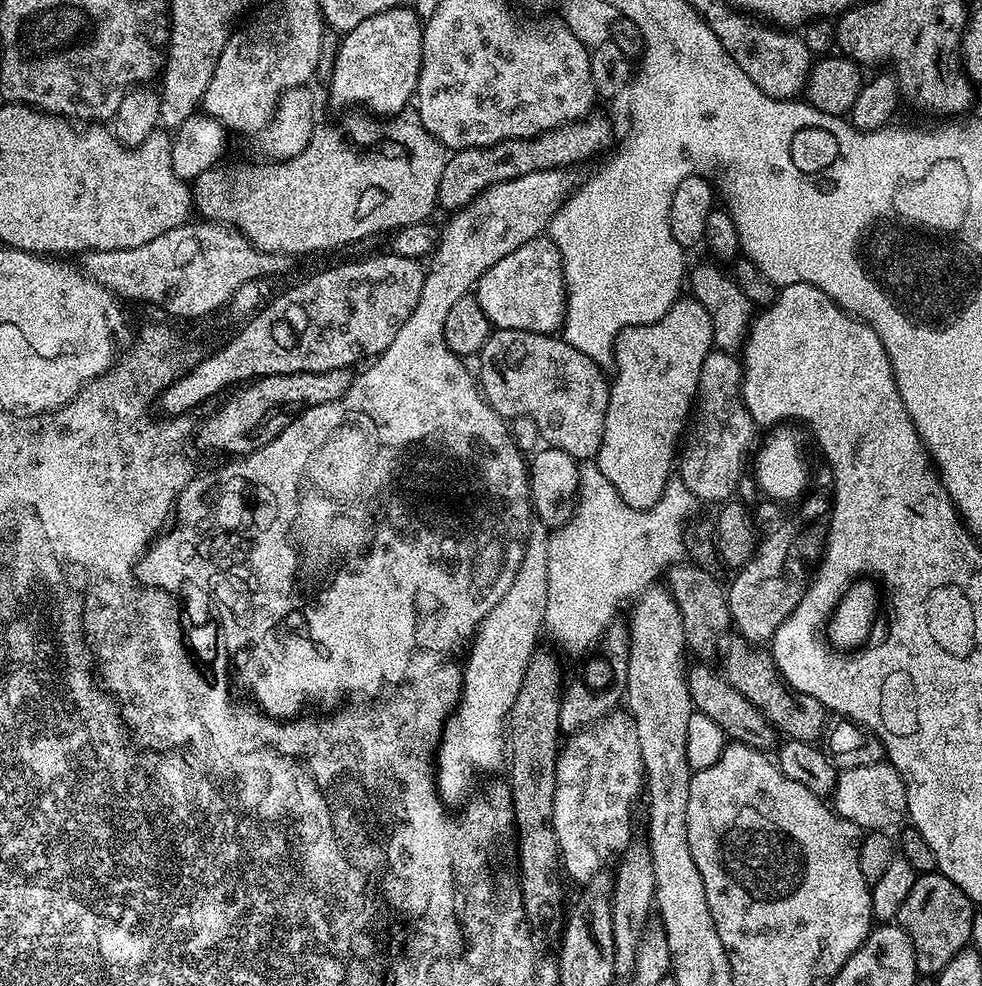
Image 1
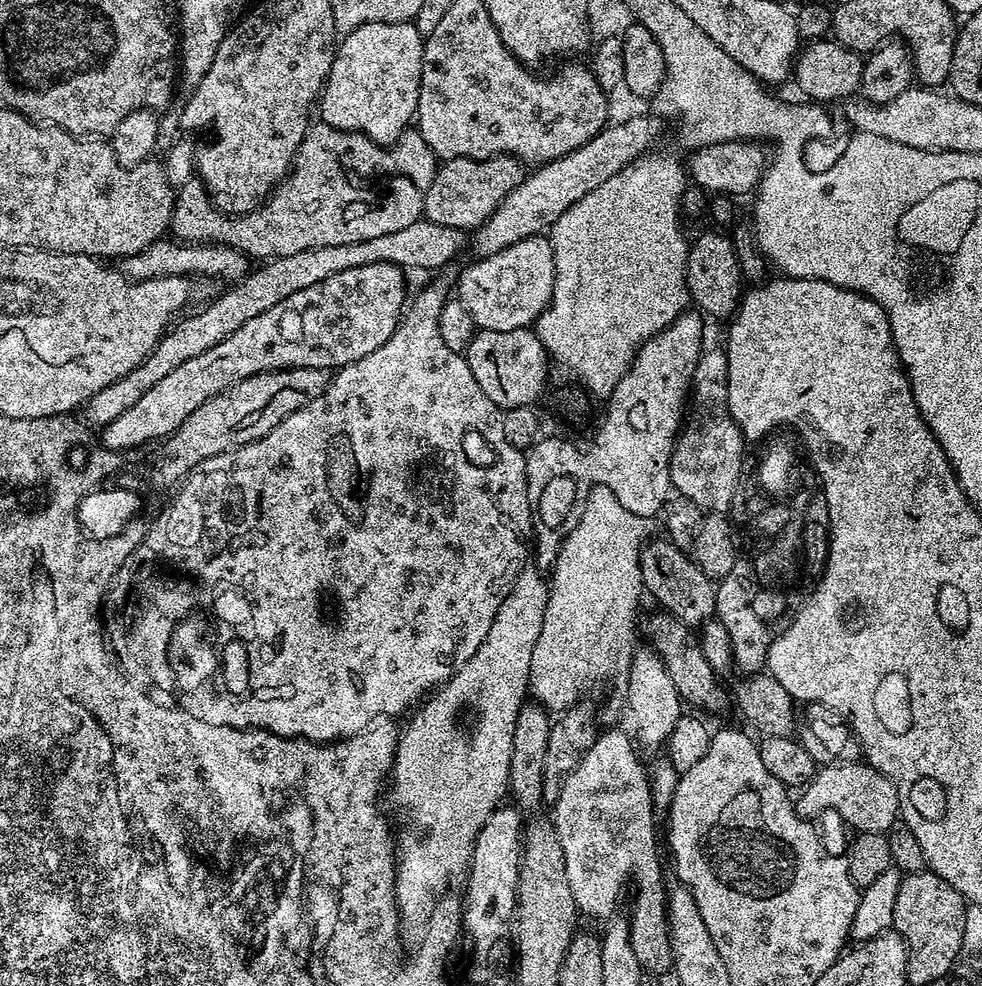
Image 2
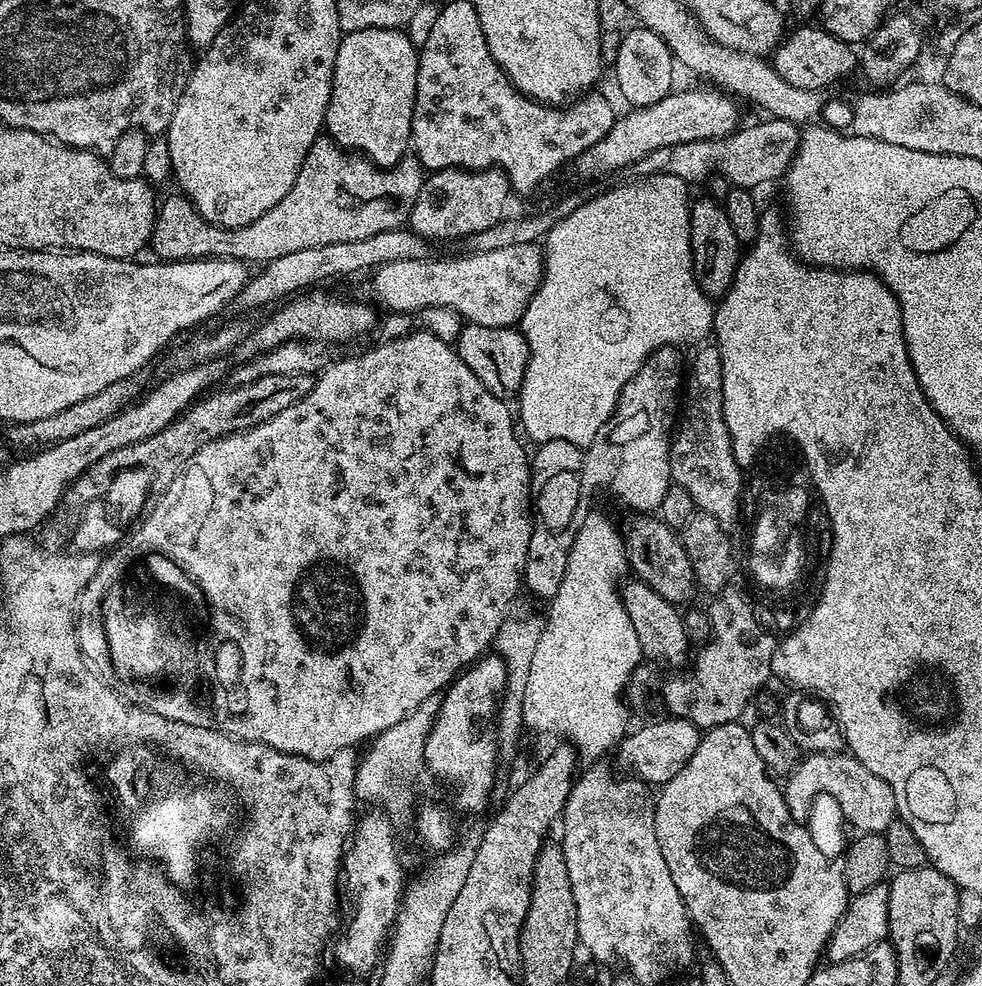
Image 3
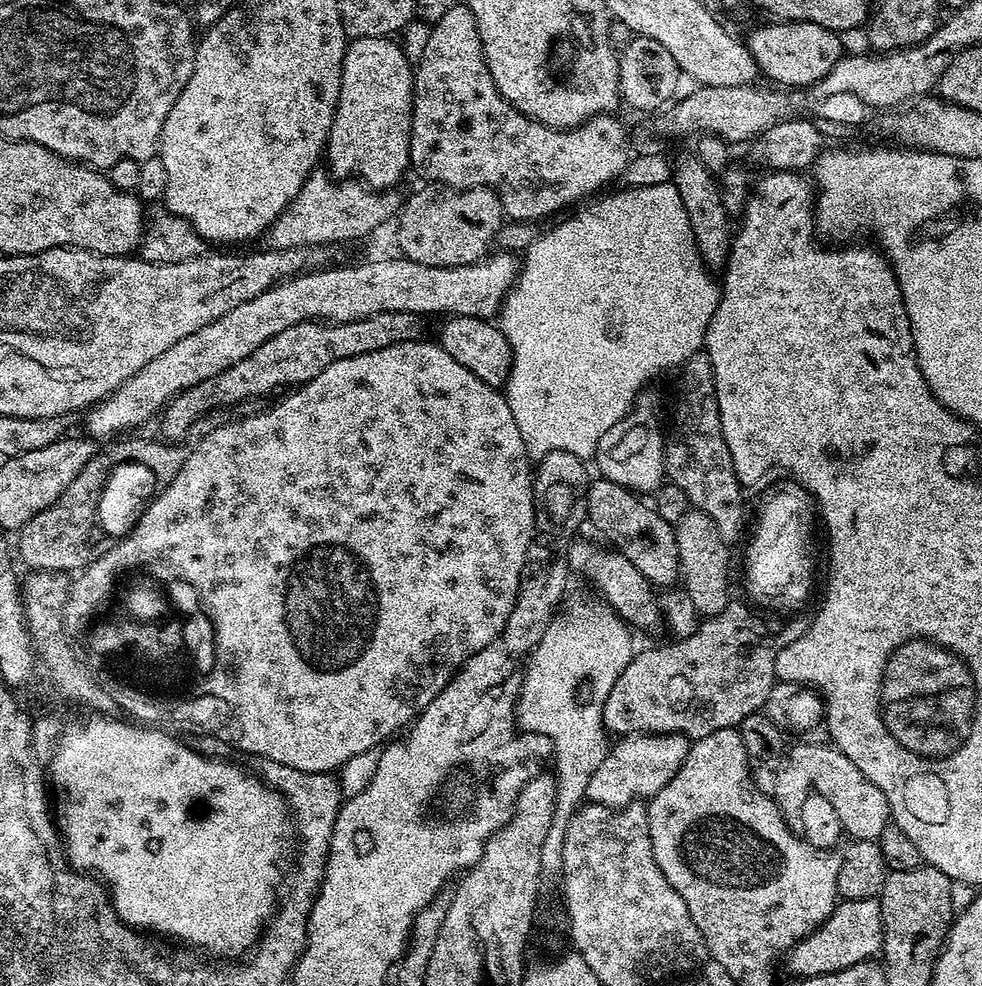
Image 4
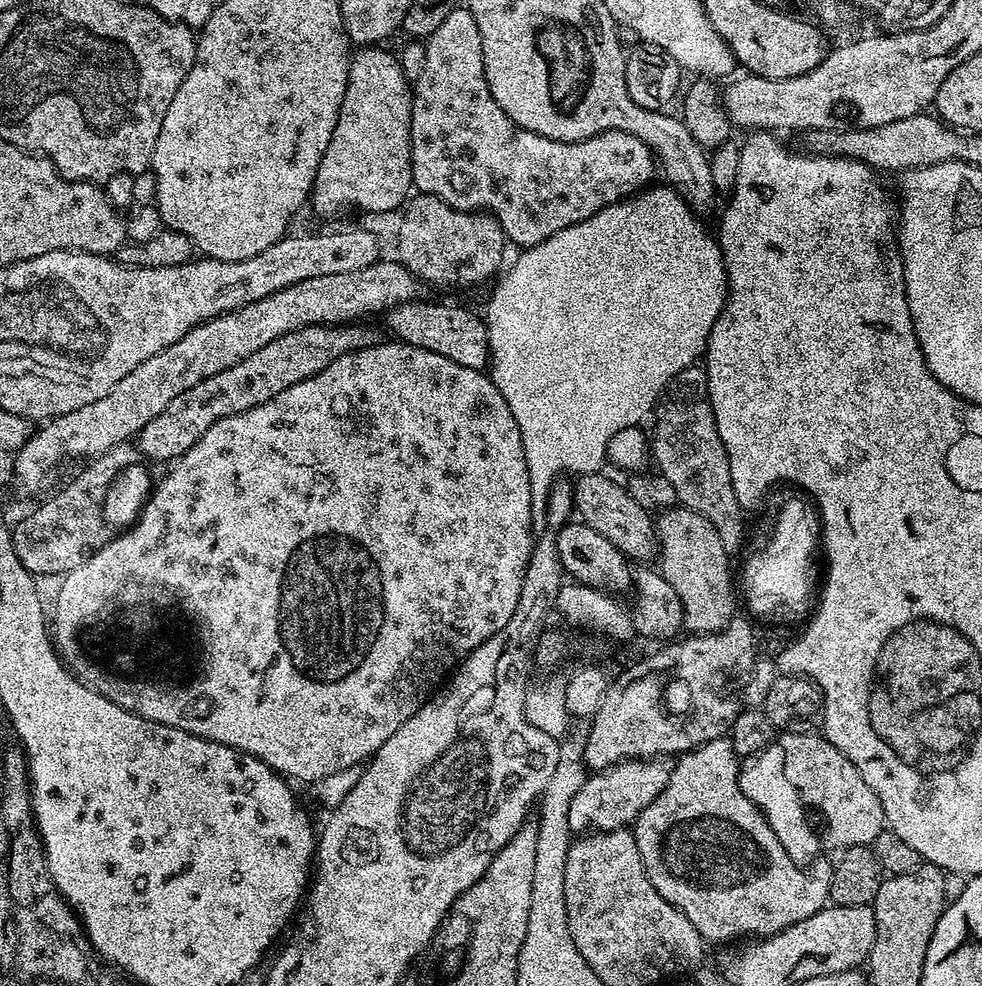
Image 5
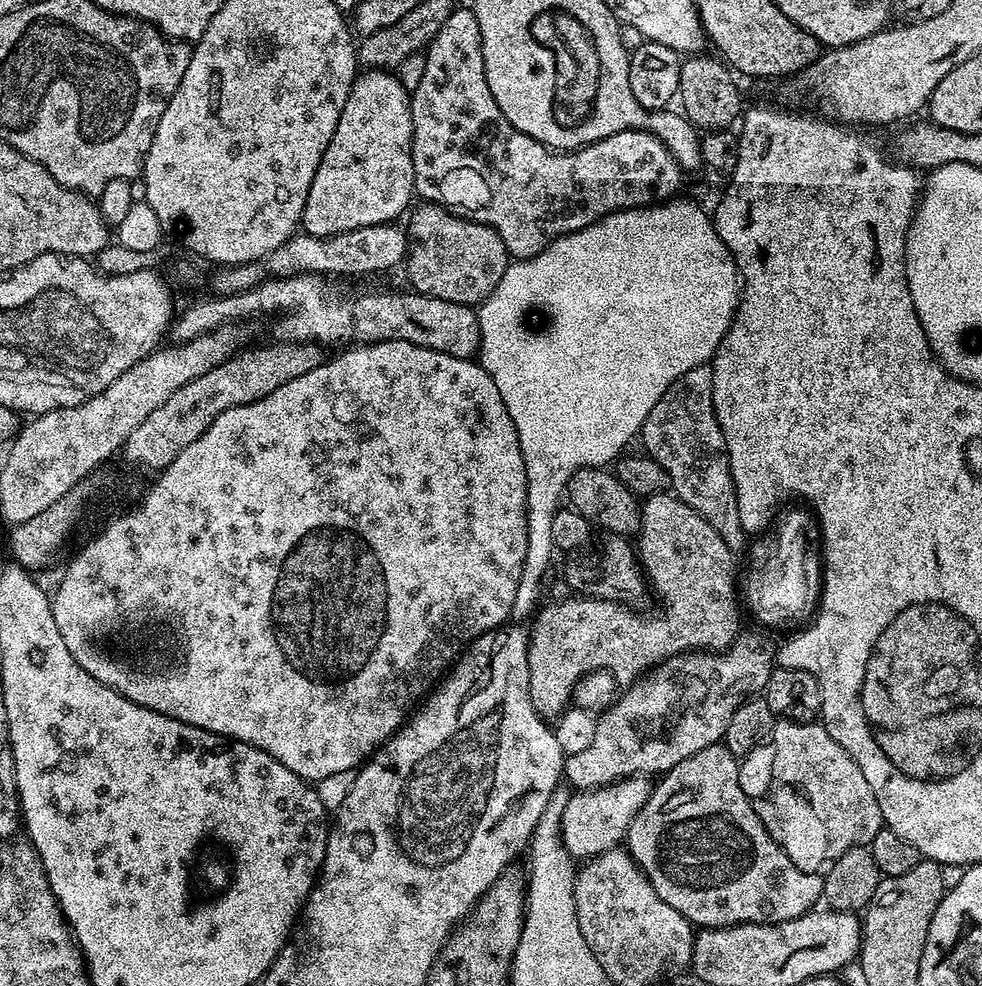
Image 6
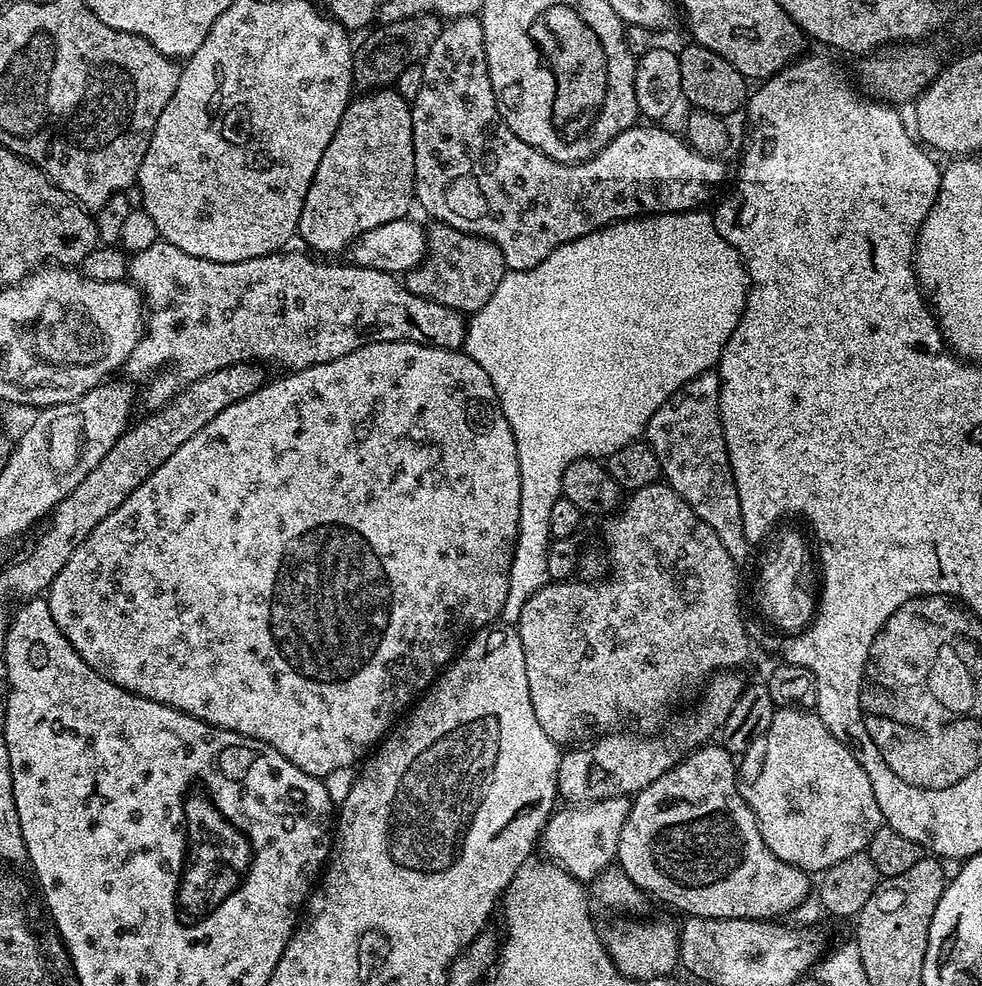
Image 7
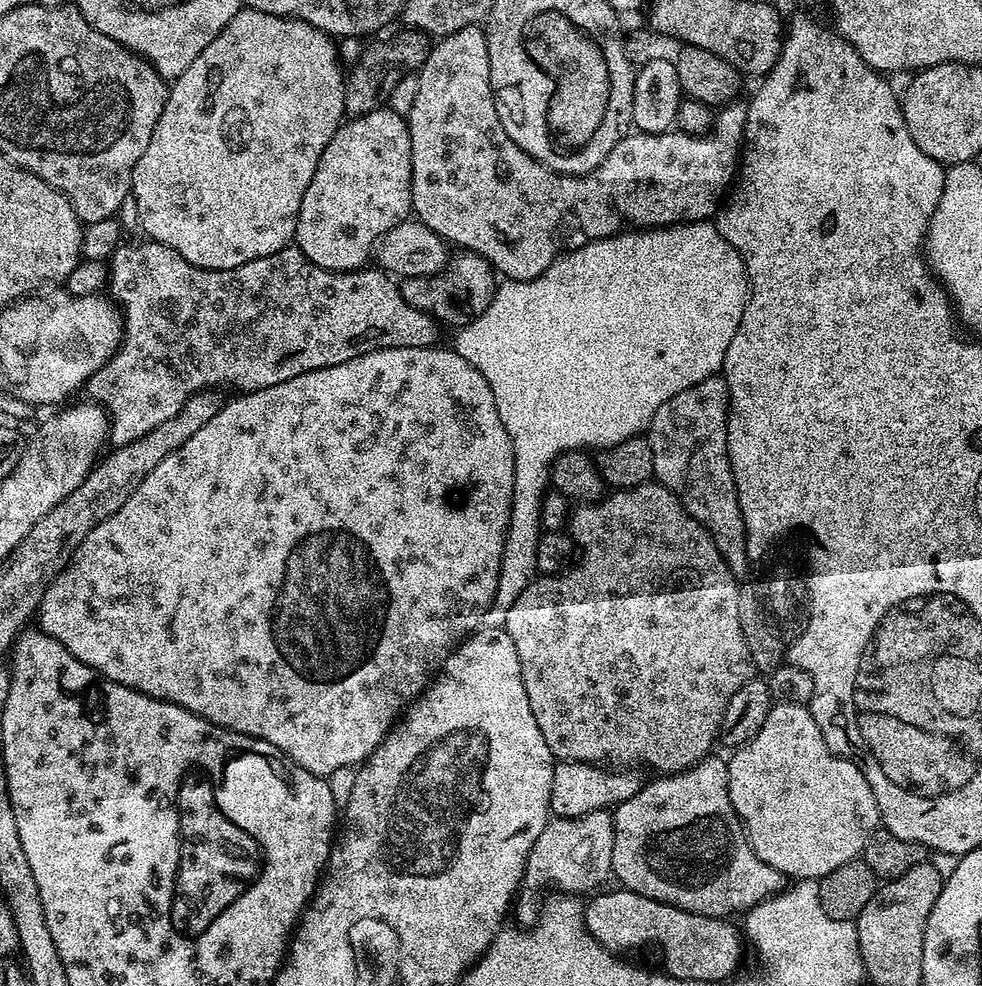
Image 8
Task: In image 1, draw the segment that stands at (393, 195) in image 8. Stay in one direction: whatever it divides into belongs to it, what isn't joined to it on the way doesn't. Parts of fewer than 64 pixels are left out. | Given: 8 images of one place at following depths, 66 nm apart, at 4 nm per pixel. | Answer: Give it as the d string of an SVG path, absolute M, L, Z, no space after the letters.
M415 7L391 8L366 22L358 22L354 30L343 33L340 45L336 48L336 57L332 60L332 77L328 80L328 96L340 110L363 110L377 118L397 116L413 103L422 66L422 38L424 25L416 15Z

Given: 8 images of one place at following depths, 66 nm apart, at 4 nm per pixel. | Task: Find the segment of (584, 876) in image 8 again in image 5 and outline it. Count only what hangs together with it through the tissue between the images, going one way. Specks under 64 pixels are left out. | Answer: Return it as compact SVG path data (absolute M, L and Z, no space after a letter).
M660 758L623 760L611 768L593 771L585 779L582 790L570 801L570 830L584 834L589 830L612 832L615 828L628 828L640 812L662 794L671 773L671 767Z

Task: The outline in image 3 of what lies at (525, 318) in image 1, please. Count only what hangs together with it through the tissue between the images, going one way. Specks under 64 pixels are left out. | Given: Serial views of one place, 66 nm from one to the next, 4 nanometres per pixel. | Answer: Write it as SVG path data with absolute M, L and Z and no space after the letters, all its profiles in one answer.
M532 243L526 245L507 246L496 250L485 250L482 253L468 252L463 254L457 260L434 260L434 258L427 258L422 260L399 260L398 262L390 262L384 264L381 268L375 269L371 273L372 292L376 295L375 303L381 309L388 312L406 312L409 314L419 314L424 308L433 308L434 306L450 306L454 310L458 310L458 314L464 317L465 321L470 324L477 324L478 326L498 326L499 328L513 327L519 321L521 314L526 310L526 306L532 301L534 293L540 289L540 281L544 279L544 254L539 243Z

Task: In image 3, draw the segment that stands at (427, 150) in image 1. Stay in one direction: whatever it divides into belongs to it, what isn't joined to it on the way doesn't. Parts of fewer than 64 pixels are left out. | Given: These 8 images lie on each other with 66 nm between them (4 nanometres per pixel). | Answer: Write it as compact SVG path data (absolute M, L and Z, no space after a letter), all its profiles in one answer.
M321 134L314 146L310 146L302 162L302 170L298 170L298 178L294 186L290 186L290 194L286 194L286 198L282 198L282 202L278 202L274 210L266 210L262 218L250 222L250 226L219 228L217 224L206 222L206 218L198 214L187 196L175 194L176 196L168 196L165 200L163 197L156 209L150 252L156 255L153 257L164 262L221 256L227 260L242 260L252 266L263 266L274 258L294 254L294 250L310 250L310 246L330 246L334 242L358 242L358 238L370 238L374 234L405 227L408 215L414 210L414 202L418 202L423 181L424 169L415 155L405 155L393 168L380 168L368 157L340 148L327 135Z

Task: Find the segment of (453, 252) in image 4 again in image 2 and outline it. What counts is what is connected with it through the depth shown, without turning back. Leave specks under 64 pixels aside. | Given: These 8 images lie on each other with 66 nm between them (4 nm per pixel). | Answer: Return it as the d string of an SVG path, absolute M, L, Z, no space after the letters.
M487 156L485 160L454 158L437 167L425 196L423 219L441 226L475 230L485 224L494 210L524 181L526 168L515 156Z

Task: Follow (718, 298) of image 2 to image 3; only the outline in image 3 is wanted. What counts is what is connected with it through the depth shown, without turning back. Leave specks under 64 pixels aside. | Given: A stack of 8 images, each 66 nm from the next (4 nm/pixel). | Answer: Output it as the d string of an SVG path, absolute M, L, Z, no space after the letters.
M702 194L693 202L686 223L691 236L693 272L698 286L709 298L726 295L740 265L742 242L734 234L734 226L730 226L723 203L712 200L708 194Z

